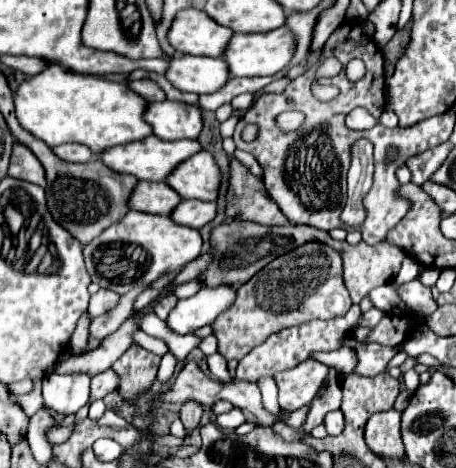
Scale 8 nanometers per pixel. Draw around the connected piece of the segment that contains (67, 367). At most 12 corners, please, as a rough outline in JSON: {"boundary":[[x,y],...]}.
{"boundary":[[132,314],[100,348],[56,363],[45,374],[108,370],[132,344],[138,314]]}

